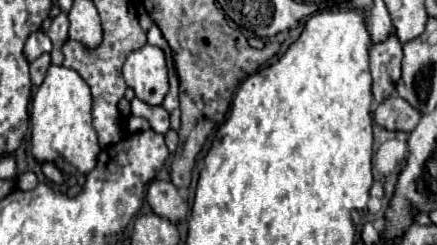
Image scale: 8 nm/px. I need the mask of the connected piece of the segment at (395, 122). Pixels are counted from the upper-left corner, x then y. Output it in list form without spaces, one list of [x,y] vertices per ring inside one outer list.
[[[390,96],[374,110],[374,122],[386,130],[412,132],[420,120],[418,110],[414,110],[400,96]]]

